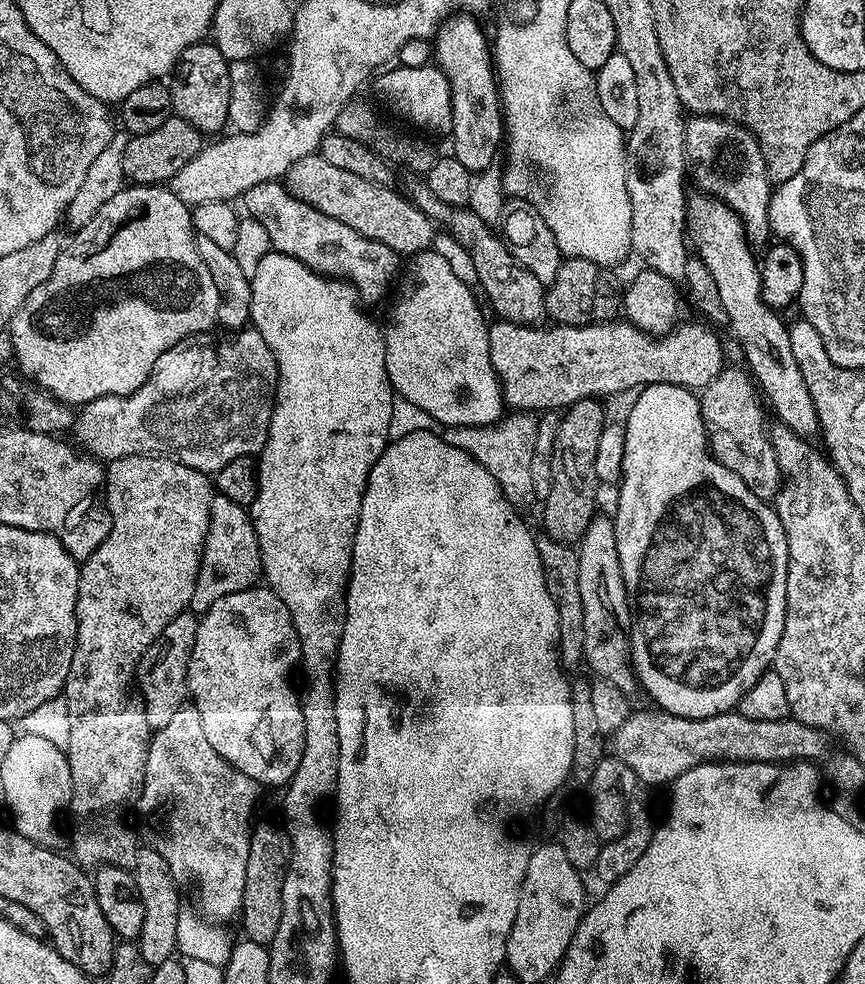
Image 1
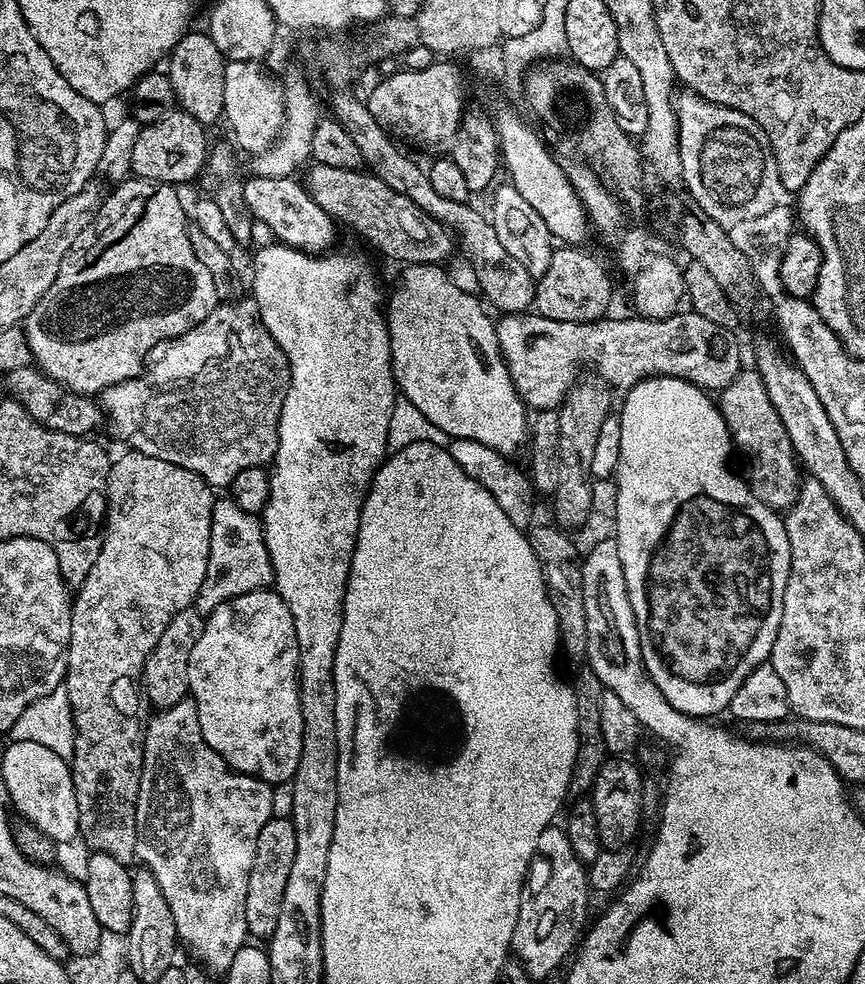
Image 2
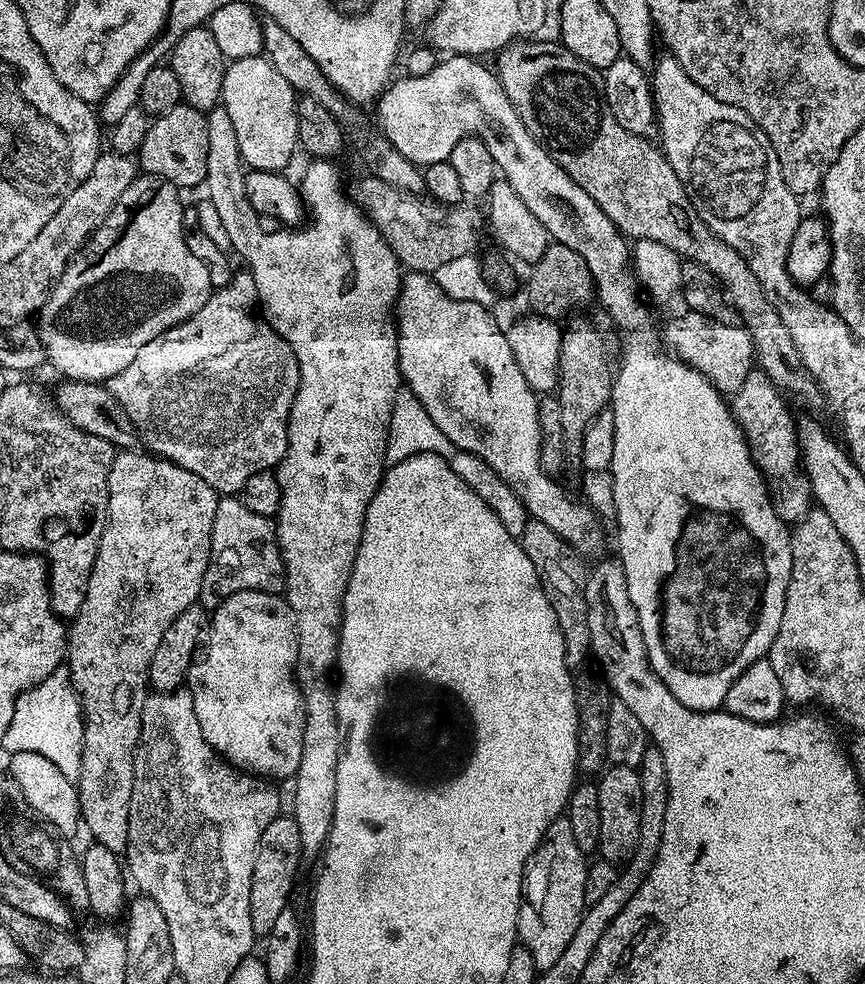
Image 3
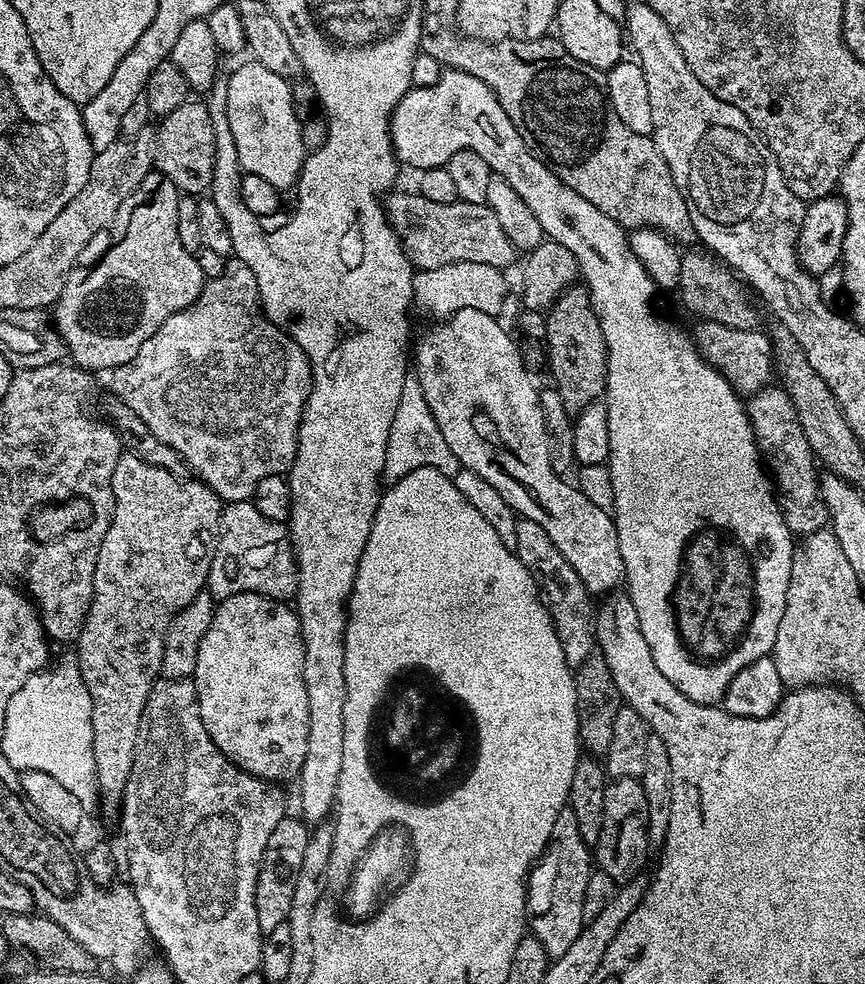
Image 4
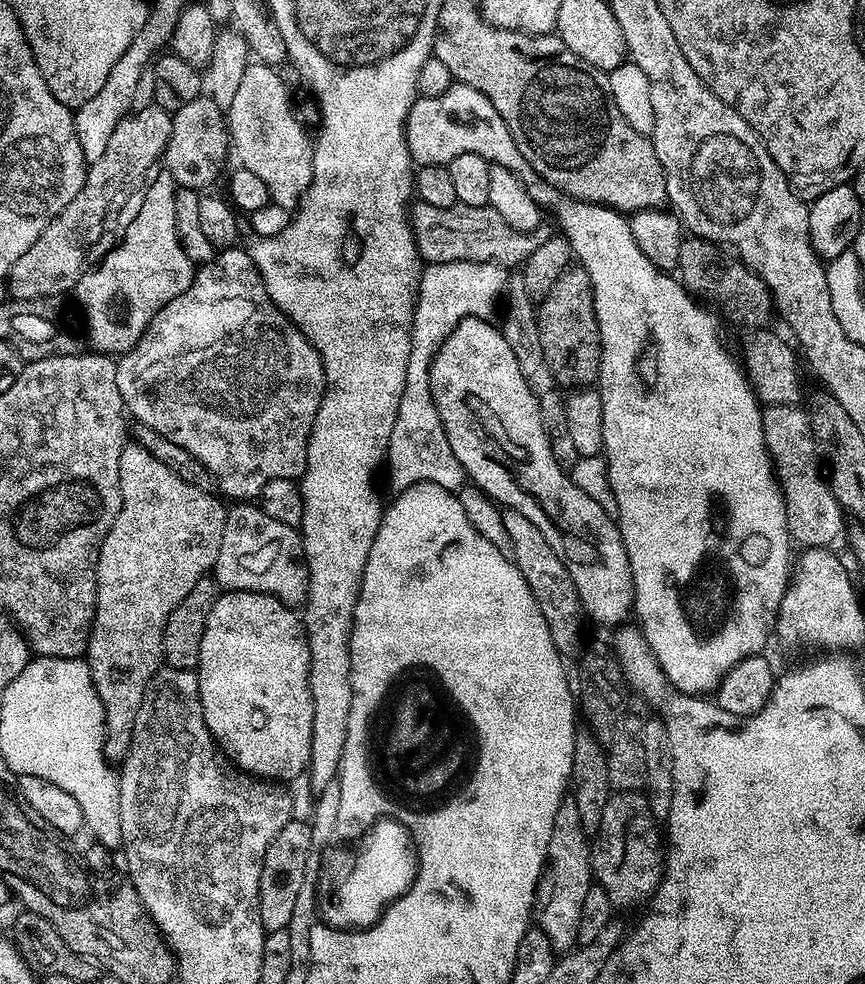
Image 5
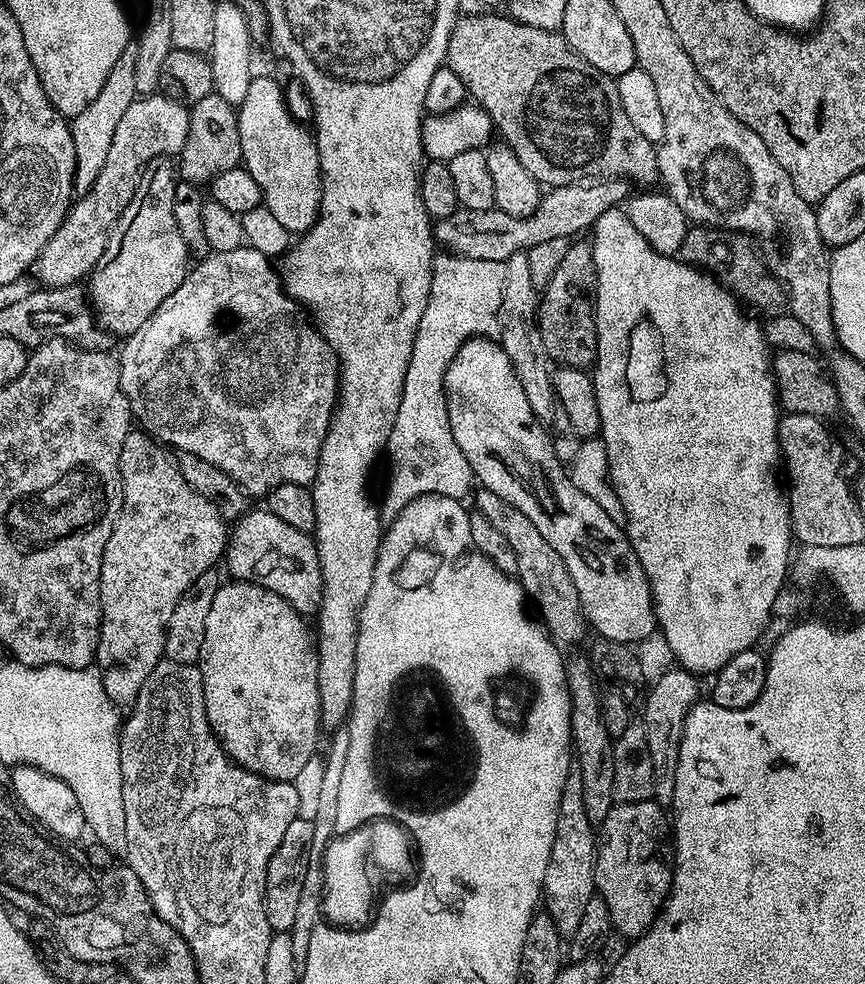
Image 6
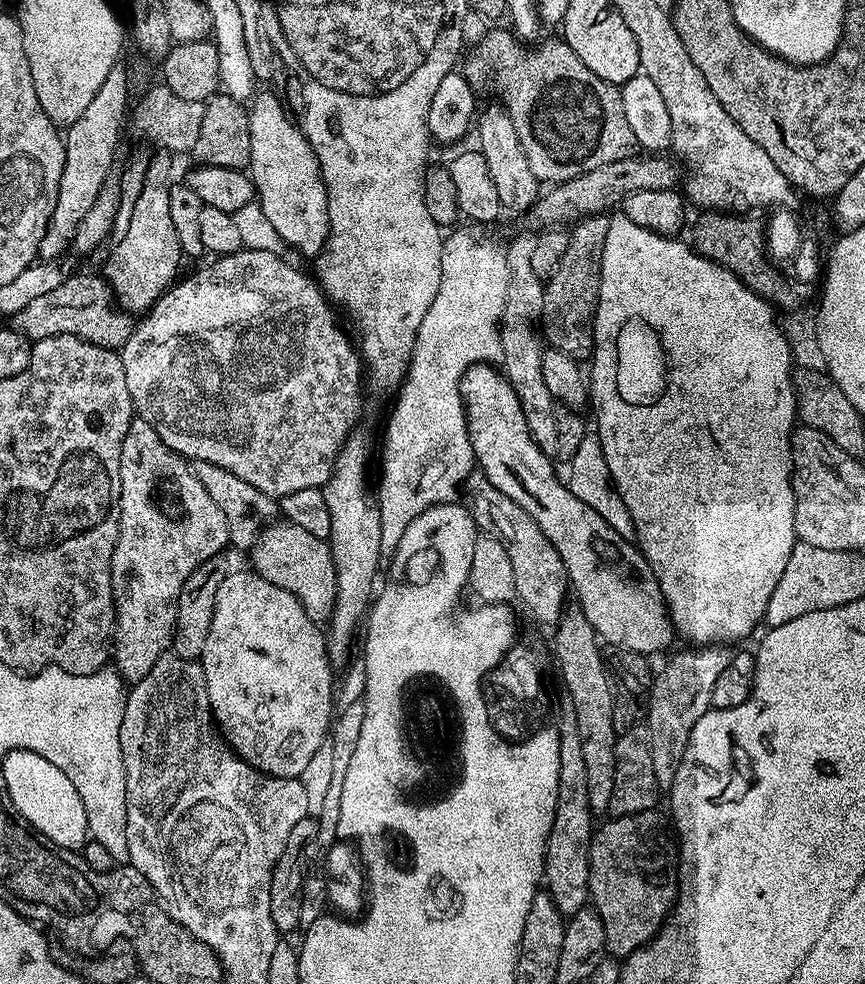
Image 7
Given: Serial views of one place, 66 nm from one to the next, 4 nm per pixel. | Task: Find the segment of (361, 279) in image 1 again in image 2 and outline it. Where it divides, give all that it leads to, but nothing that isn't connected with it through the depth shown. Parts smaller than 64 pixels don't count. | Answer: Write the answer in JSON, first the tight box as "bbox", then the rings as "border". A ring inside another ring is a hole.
{"bbox":[244,174,337,254],"border":[[[252,174],[249,177],[244,180],[248,212],[253,221],[261,220],[266,223],[279,243],[313,254],[327,253],[335,245],[332,243],[336,240],[337,221],[330,214],[326,214],[326,210],[322,210],[318,202],[314,202],[307,187],[301,181],[299,184],[295,175],[266,178]]]}

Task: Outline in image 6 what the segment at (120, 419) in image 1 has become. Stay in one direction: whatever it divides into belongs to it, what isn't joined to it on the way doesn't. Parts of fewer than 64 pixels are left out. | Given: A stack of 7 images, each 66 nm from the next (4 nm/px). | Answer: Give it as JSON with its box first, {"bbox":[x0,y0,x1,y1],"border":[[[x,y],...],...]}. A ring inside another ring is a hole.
{"bbox":[119,246,340,497],"border":[[[245,246],[238,250],[209,251],[208,255],[197,264],[200,265],[197,268],[195,265],[189,271],[182,286],[178,286],[178,290],[174,290],[174,294],[170,294],[170,298],[166,298],[166,302],[162,302],[162,306],[158,306],[158,310],[154,310],[154,314],[150,314],[150,318],[146,318],[146,322],[142,322],[142,326],[138,326],[138,330],[134,330],[134,334],[123,341],[124,349],[122,349],[123,344],[119,349],[120,381],[122,390],[132,407],[133,417],[139,423],[141,420],[145,424],[141,425],[157,441],[165,445],[173,444],[173,449],[181,452],[198,454],[198,458],[206,458],[206,462],[230,474],[236,485],[243,488],[249,497],[267,497],[268,493],[283,484],[311,485],[318,470],[322,442],[326,438],[328,428],[332,425],[332,417],[338,403],[340,361],[336,359],[331,346],[306,319],[304,309],[284,291],[279,271],[269,257]]]}

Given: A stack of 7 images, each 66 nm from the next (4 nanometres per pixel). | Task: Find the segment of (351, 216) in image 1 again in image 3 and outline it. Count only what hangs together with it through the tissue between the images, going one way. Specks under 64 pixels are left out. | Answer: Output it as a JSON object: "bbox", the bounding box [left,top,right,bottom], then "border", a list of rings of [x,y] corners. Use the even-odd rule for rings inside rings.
{"bbox":[354,174,486,274],"border":[[[365,174],[356,184],[354,199],[360,209],[364,211],[368,221],[382,234],[382,238],[390,246],[390,250],[396,255],[396,259],[408,272],[427,272],[434,274],[438,266],[451,262],[453,258],[471,256],[480,244],[480,235],[486,232],[486,220],[476,208],[468,208],[464,204],[438,204],[431,199],[421,199],[419,195],[411,192],[403,192],[392,185],[380,181],[375,174]]]}

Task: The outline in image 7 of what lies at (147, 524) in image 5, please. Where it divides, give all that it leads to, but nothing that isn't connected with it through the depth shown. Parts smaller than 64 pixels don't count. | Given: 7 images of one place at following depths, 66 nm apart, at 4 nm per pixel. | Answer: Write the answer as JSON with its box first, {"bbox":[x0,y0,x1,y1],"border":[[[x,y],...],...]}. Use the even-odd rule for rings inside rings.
{"bbox":[110,419,228,681],"border":[[[133,419],[122,442],[120,537],[110,566],[116,607],[110,656],[125,681],[146,678],[154,662],[171,649],[178,594],[182,594],[186,578],[202,562],[221,555],[228,547],[226,518],[214,506],[206,486],[192,473],[191,463],[166,446],[150,422]]]}

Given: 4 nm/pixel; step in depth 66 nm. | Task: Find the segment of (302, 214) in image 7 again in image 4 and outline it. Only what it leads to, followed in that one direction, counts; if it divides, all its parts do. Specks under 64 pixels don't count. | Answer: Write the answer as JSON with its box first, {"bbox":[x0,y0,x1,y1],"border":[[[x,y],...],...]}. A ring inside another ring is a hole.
{"bbox":[227,62,306,190],"border":[[[255,62],[247,63],[238,65],[227,77],[228,121],[234,134],[234,146],[238,146],[238,162],[245,173],[258,174],[258,178],[266,178],[266,182],[270,182],[270,186],[277,190],[291,189],[300,178],[306,155],[300,133],[300,119],[292,105],[292,84],[278,74],[266,70],[266,66]]]}

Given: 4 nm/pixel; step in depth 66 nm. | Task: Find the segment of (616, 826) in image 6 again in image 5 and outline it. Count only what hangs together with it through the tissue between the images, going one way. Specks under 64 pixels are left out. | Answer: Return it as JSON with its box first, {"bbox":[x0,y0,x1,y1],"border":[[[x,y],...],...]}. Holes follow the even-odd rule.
{"bbox":[590,791,666,909],"border":[[[613,791],[602,814],[600,831],[595,833],[590,844],[590,863],[595,883],[606,890],[617,909],[632,908],[635,904],[647,905],[664,877],[666,852],[656,827],[657,821],[643,791]]]}

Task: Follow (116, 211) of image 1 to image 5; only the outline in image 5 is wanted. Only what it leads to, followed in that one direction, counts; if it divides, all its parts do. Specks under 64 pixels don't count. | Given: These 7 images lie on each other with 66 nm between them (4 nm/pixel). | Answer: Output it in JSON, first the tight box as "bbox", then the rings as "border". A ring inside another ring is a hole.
{"bbox":[74,166,194,354],"border":[[[163,166],[145,176],[144,185],[134,194],[130,194],[126,206],[122,206],[122,210],[114,218],[114,227],[110,232],[112,249],[93,268],[92,265],[85,267],[80,274],[74,297],[76,296],[77,306],[84,311],[83,331],[86,333],[87,343],[101,354],[129,352],[144,337],[145,330],[152,325],[152,319],[158,314],[158,310],[178,298],[192,284],[194,262],[185,254],[174,222],[177,187],[174,178]]]}

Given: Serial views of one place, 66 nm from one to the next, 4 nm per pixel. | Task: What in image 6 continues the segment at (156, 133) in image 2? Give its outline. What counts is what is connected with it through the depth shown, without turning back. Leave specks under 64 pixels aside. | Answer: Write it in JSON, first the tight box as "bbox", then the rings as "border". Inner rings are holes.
{"bbox":[178,92,242,186],"border":[[[217,92],[206,94],[190,108],[190,130],[178,153],[178,176],[181,181],[197,186],[207,185],[218,174],[241,167],[242,138],[238,138],[237,109]]]}

